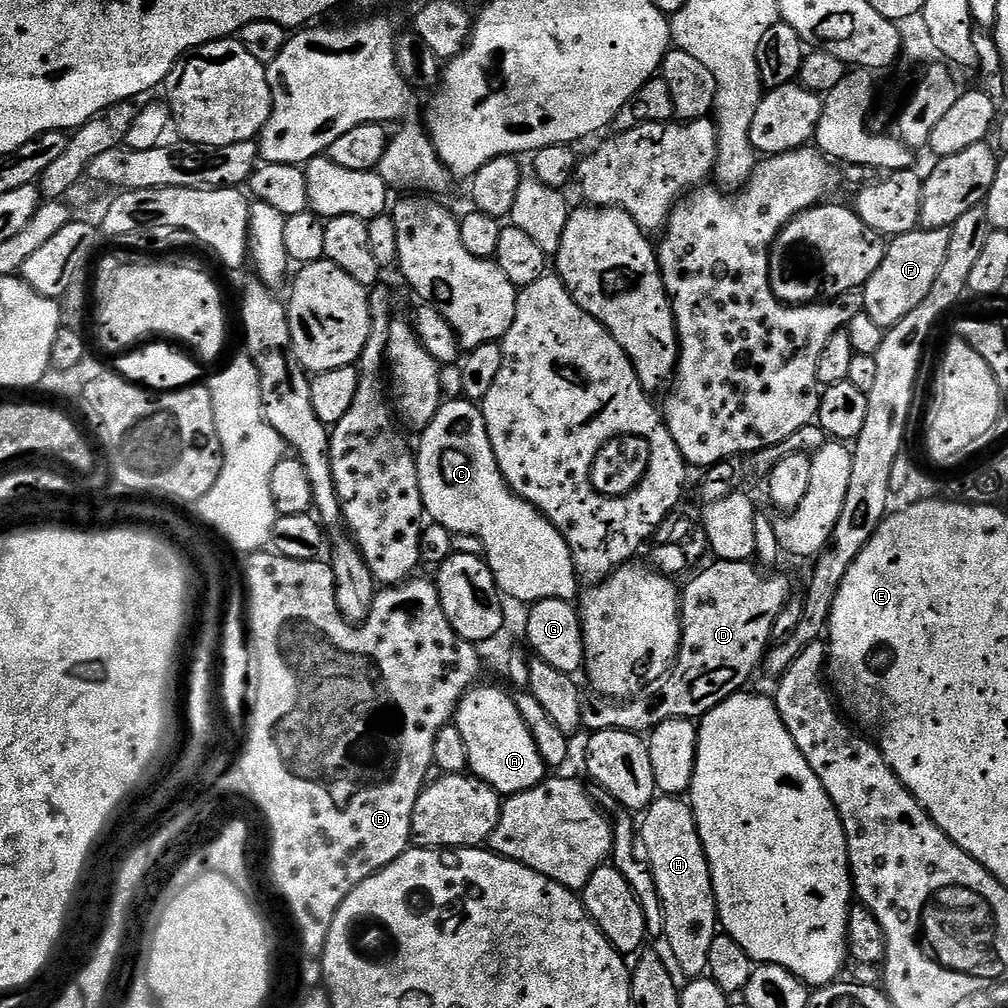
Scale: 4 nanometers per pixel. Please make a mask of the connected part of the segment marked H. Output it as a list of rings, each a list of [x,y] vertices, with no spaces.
[[[661,795],[653,800],[642,819],[638,824],[638,840],[658,886],[658,898],[666,918],[663,939],[668,940],[668,948],[685,977],[703,977],[708,971],[710,942],[718,934],[718,917],[716,886],[696,829],[692,805],[674,796]]]

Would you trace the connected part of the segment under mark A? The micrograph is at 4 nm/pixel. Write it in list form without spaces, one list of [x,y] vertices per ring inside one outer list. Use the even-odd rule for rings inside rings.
[[[477,686],[472,688],[460,699],[456,708],[454,723],[458,734],[462,734],[466,742],[466,758],[468,759],[468,772],[477,780],[486,782],[501,797],[516,796],[520,792],[530,790],[538,786],[546,778],[546,765],[544,759],[538,754],[538,746],[518,710],[515,699],[507,696],[500,688],[483,688]]]

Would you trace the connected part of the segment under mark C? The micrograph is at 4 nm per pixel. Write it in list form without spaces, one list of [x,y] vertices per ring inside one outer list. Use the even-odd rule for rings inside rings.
[[[445,399],[434,418],[419,433],[420,449],[417,447],[414,455],[425,513],[449,532],[473,536],[484,547],[482,555],[488,561],[501,593],[518,598],[529,606],[539,600],[575,601],[578,596],[578,573],[570,546],[533,504],[516,495],[504,481],[502,470],[494,458],[494,446],[490,446],[483,411],[471,400],[455,399]]]

